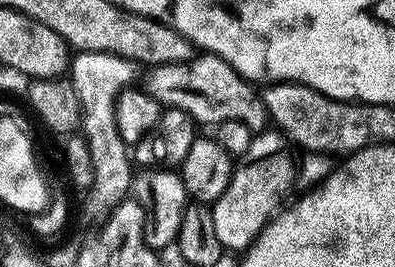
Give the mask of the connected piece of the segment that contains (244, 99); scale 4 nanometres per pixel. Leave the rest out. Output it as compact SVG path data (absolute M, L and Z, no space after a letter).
M203 51L192 56L186 65L156 65L148 68L146 73L146 92L156 97L160 106L185 111L200 126L214 127L226 121L236 121L245 123L245 127L253 131L268 128L269 114L260 90L216 53Z

